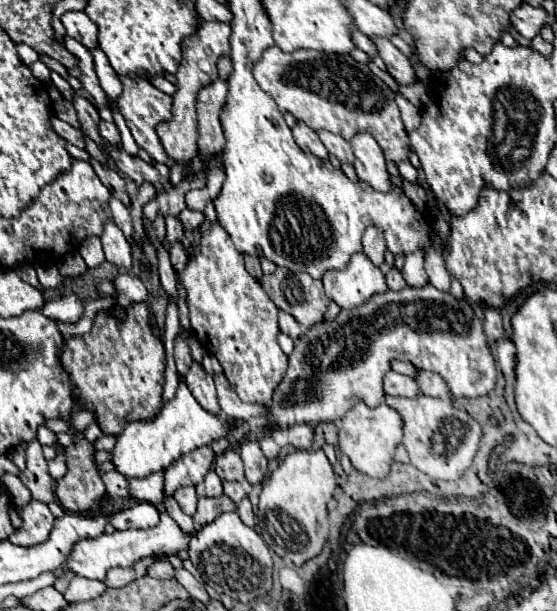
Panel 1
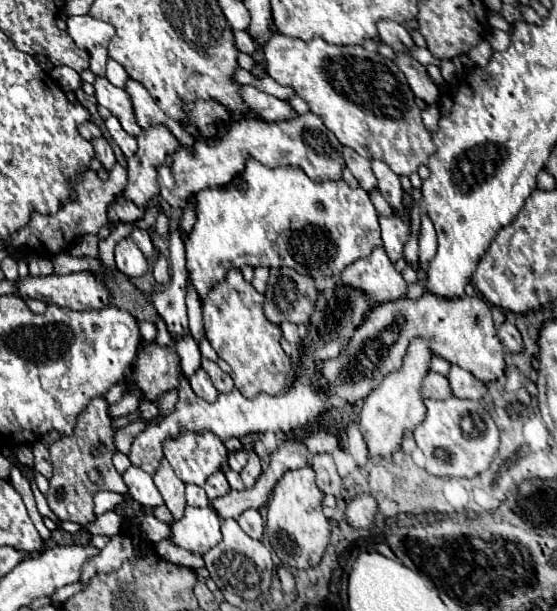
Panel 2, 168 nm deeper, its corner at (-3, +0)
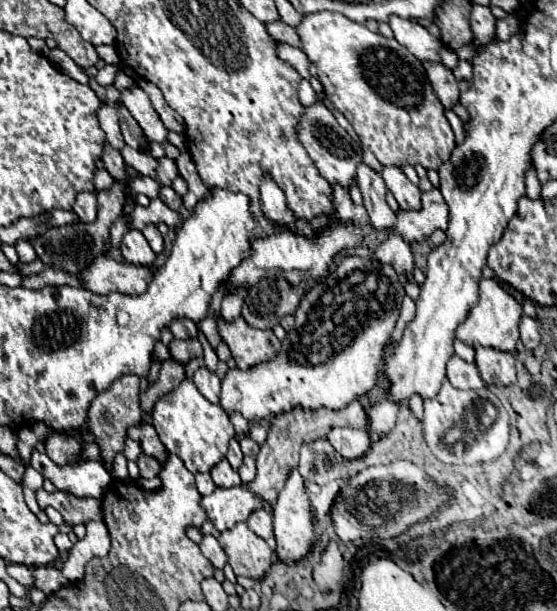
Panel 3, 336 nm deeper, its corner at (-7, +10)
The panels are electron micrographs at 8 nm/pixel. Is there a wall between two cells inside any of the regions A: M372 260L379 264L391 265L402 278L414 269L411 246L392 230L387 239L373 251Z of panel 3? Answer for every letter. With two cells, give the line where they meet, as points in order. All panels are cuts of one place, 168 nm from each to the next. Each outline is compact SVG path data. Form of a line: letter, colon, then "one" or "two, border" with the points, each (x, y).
A: one

